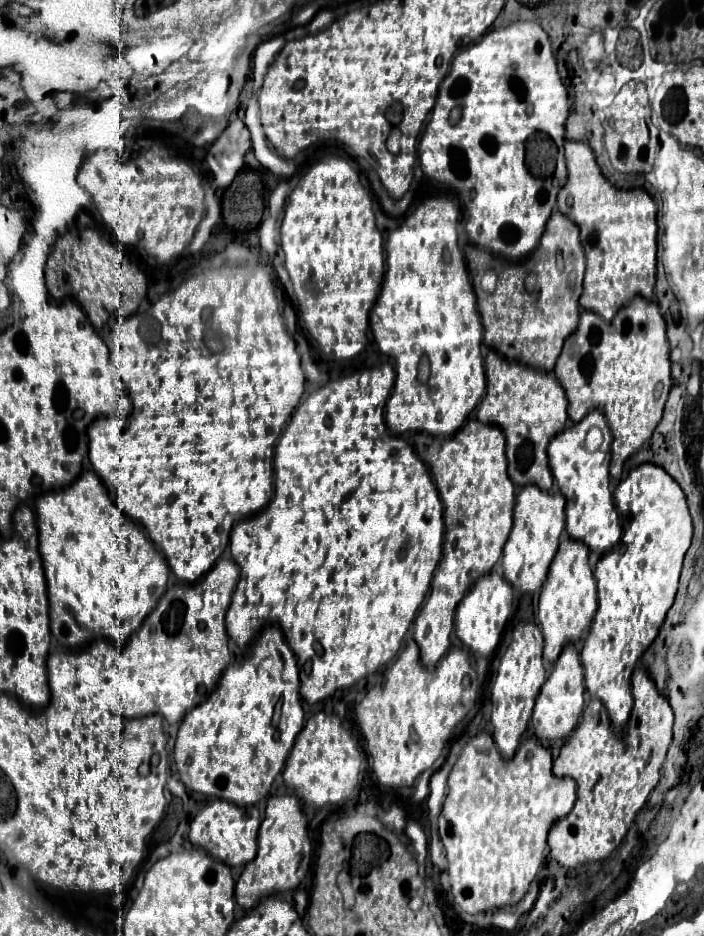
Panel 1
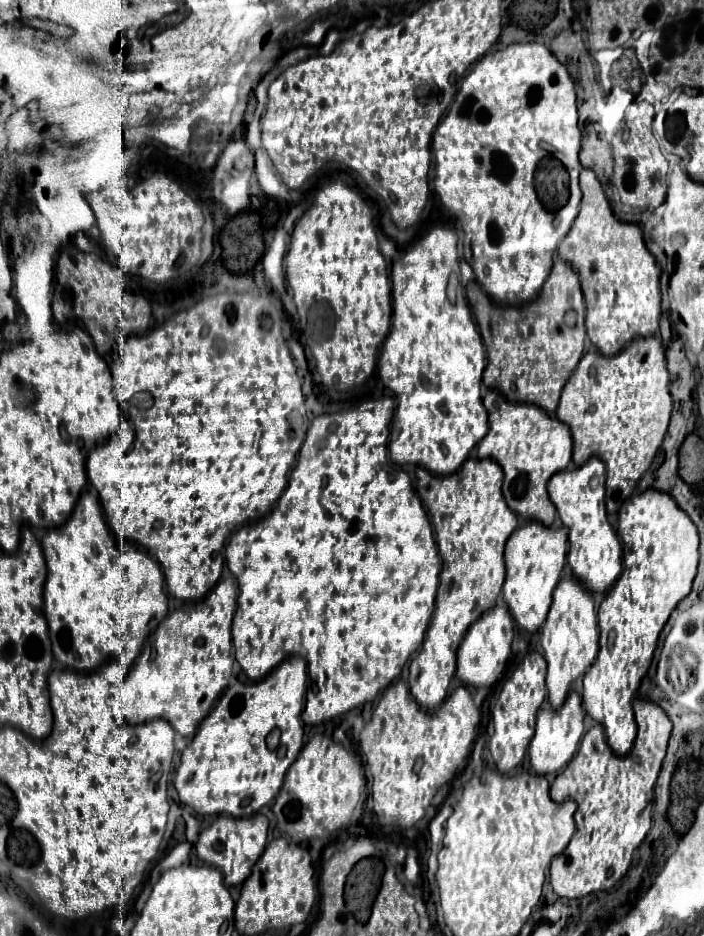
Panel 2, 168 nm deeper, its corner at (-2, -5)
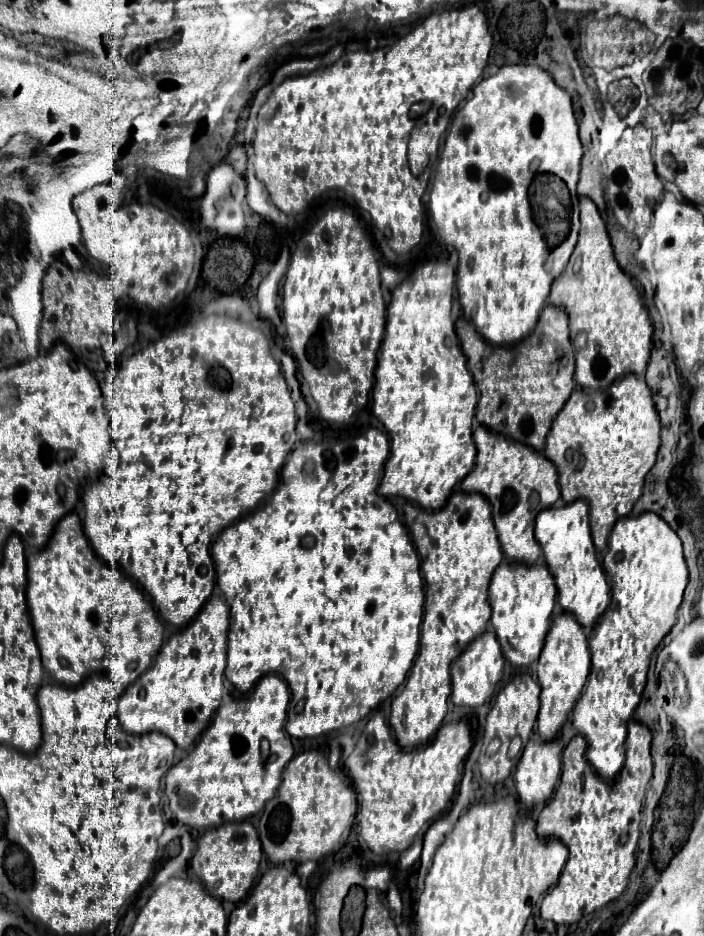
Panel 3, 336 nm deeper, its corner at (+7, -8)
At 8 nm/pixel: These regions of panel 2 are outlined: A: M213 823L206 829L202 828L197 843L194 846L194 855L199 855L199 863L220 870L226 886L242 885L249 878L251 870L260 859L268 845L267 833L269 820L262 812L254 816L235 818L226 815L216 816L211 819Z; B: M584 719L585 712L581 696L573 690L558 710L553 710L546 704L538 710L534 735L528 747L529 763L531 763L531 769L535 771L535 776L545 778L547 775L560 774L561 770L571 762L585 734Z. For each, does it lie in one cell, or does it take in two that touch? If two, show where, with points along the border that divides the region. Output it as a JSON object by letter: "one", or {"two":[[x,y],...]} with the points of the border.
{"A":"one","B":"one"}

